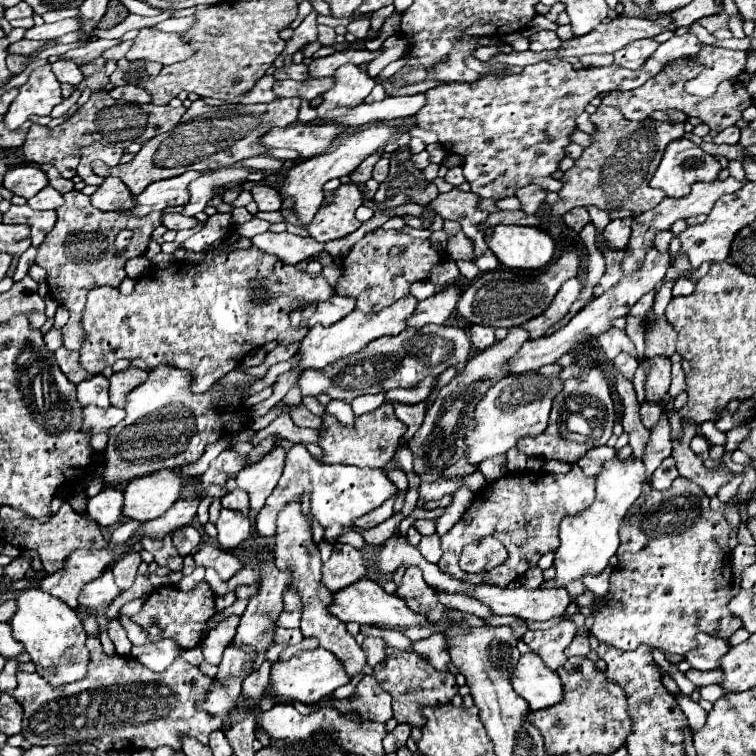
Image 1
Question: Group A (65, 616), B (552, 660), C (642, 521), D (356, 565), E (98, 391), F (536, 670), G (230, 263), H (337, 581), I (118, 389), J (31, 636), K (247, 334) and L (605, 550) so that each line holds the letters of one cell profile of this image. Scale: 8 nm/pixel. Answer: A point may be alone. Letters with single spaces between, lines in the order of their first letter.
A J
B
C
D H
E
F
G K
I
L

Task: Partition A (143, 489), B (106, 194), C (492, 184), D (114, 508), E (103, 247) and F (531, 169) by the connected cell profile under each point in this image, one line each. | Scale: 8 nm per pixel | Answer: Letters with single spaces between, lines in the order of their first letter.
A
B
C F
D
E

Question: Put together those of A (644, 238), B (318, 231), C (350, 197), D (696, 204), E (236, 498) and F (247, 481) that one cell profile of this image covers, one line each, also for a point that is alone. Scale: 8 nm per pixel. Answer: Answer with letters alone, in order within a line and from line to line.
A D
B C
E
F

